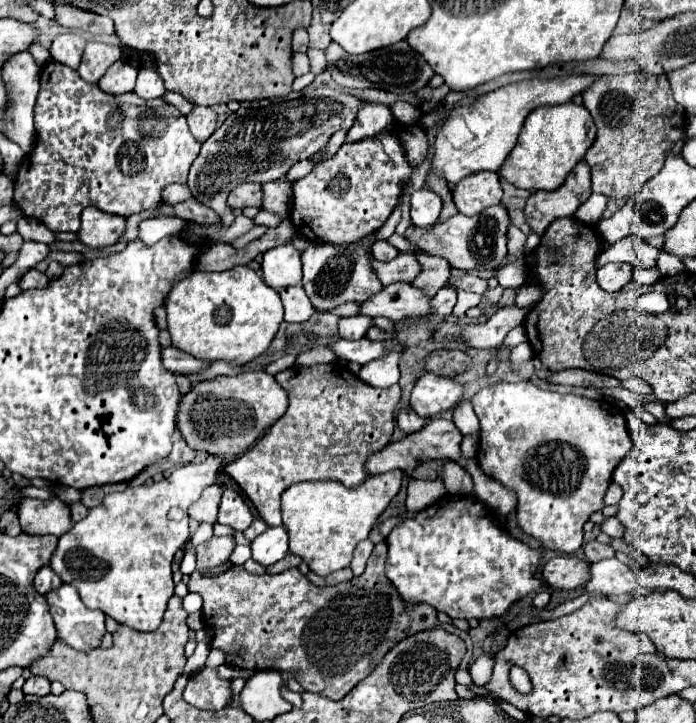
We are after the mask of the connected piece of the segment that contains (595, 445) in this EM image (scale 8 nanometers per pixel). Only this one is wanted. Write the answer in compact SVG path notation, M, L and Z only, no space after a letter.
M531 381L489 383L471 397L481 423L479 451L475 455L481 471L517 495L517 525L535 537L545 549L575 553L583 545L583 525L591 513L603 509L603 495L615 467L631 451L625 411L609 401L595 401L573 393L547 391Z

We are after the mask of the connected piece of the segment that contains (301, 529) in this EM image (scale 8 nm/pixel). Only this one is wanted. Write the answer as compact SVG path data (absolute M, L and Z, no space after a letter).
M387 471L383 475L369 475L363 485L357 489L347 489L337 481L307 481L307 483L295 483L281 495L281 513L283 513L283 527L289 533L289 551L299 555L313 573L317 575L331 575L333 571L339 571L343 567L351 565L353 551L359 541L367 539L373 525L381 517L381 513L389 507L393 497L401 489L401 479L405 471Z

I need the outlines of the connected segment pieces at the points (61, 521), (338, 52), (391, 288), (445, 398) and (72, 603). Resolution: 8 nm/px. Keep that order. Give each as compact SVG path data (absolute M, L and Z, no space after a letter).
M51 497L45 501L23 499L17 507L17 515L21 521L23 533L29 533L29 535L61 537L73 525L69 515L69 505L65 505L57 497Z
M403 39L395 45L389 45L381 51L369 51L361 55L351 55L341 49L341 45L331 43L325 49L327 55L327 69L331 71L333 79L343 87L357 87L357 89L383 89L391 93L415 93L417 89L423 89L429 79L435 75L431 65L423 61L423 57Z
M399 281L399 283L391 283L387 287L383 287L375 297L369 297L365 303L361 303L361 313L363 315L369 315L369 317L387 317L391 321L401 321L401 319L421 319L421 317L427 317L431 313L431 297L415 287L413 283L405 283L405 281Z
M423 371L411 391L409 407L423 419L431 419L447 409L455 409L463 403L465 385L455 377L441 377L429 371Z
M61 585L45 597L59 639L79 651L99 647L101 637L105 635L105 615L101 611L87 609L79 599L77 589L71 585Z

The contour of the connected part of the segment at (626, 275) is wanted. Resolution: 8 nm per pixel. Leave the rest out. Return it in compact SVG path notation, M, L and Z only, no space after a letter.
M607 263L597 269L597 283L605 291L619 291L633 277L633 265L627 263Z

